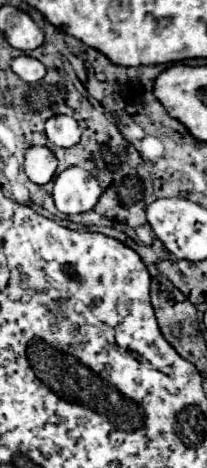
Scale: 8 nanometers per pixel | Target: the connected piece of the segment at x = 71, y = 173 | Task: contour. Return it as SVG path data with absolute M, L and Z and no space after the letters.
M69 167L57 175L53 199L61 213L83 213L95 207L101 197L97 179L81 167Z

